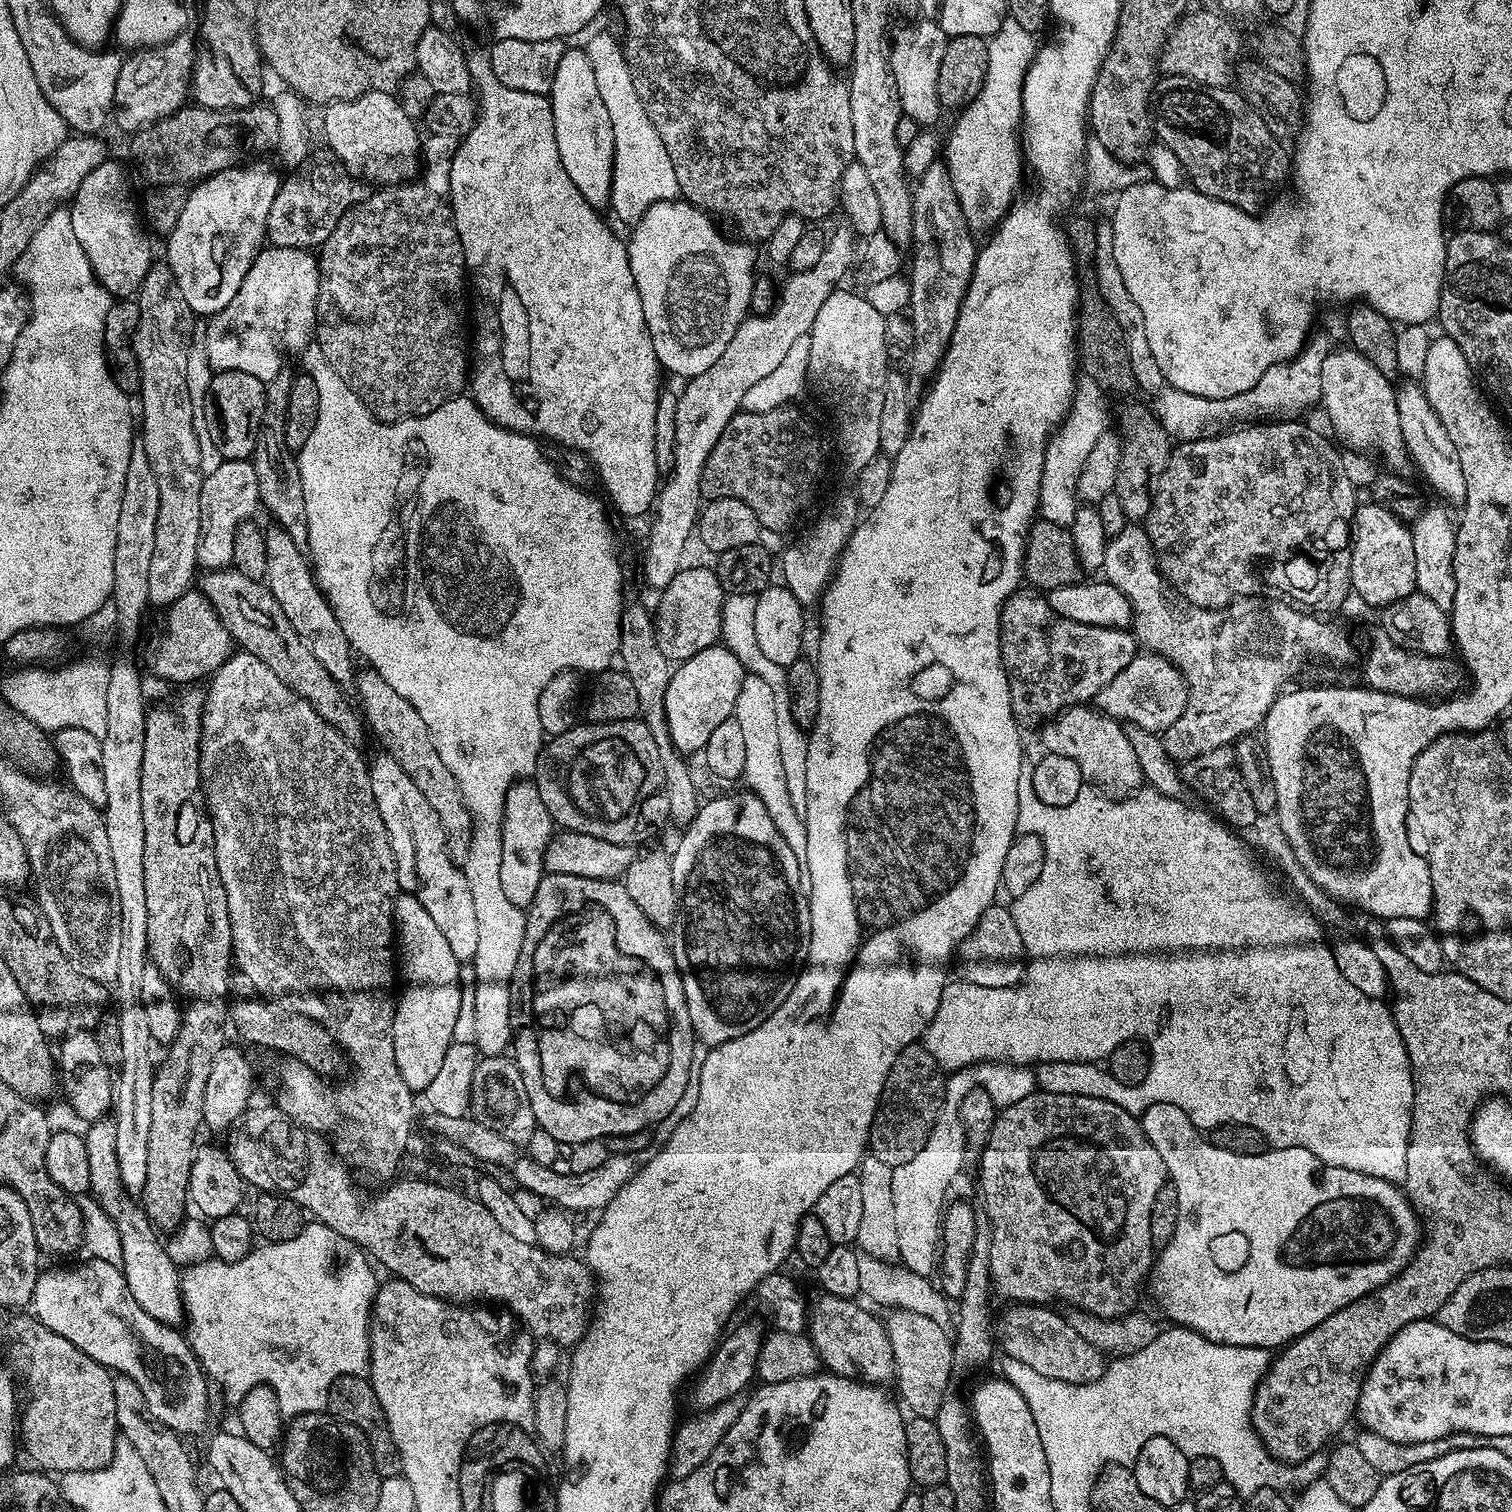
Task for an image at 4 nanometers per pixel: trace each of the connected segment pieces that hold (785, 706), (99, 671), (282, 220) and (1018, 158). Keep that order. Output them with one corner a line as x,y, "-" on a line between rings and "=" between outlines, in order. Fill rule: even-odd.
732,594
725,599
724,615
721,618
723,647
735,654
738,662
744,667
745,673
752,673
770,684
774,692
775,717
778,718
779,749
782,757
783,773
786,777
787,793
794,804
794,809
803,813
806,806
806,750
808,749
808,732
800,727
790,710
788,697
788,673
782,665
774,665
762,654
754,634
754,612
756,596
=
78,660
60,670
48,671
52,670
38,666
16,670
2,686
7,705
47,732
82,729
102,739
107,727
109,665
98,660
=
331,163
312,164
281,183
280,189
275,192
274,206
270,206
268,215
266,240
269,245
309,250
323,246
330,234
334,234
336,227
343,222
344,217
364,203
365,185
343,164
=
1005,22
990,38
988,65
982,90
964,105
956,122
956,129
948,138
948,160
946,167
950,174
950,182
954,186
954,194
960,203
964,221
973,233
987,233
995,229
1000,219
1008,213
1017,199
1016,191
1020,188
1020,168
1022,169
1022,149
1020,147
1020,115
1022,114
1022,86
1024,73
1036,56
1038,40
1016,23

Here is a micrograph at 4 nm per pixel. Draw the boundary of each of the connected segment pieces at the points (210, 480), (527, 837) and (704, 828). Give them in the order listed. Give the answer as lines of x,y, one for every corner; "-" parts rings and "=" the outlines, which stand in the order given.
251,459
226,460
214,474
204,477
202,494
200,495
200,537
196,562
201,569
215,570
232,567
234,558
234,538
238,526
257,514
256,508
261,507
260,491
258,490
258,474
254,470
=
525,778
512,785
504,795
504,824
502,830
502,870
500,877
502,891
506,899
514,902
514,906
527,909
534,902
534,894
538,894
538,882
545,876
544,855
546,846
552,841
554,825
552,815
546,810
546,802
542,802
542,794
538,794
535,783
=
741,790
732,792
729,796
720,796
717,800
705,799
701,803
699,812
692,819
692,823
683,829
684,837
676,844
676,852
671,853
673,880
679,895
679,911
682,919
678,924
676,937
671,937
670,947
676,968
682,978
682,986
686,994
686,1006
690,1010
690,1022
696,1031
696,1039
701,1045
711,1046
730,1042
730,1038
742,1038
742,1034
750,1034
754,1026
762,1026
786,998
790,998
790,990
794,990
794,982
800,976
800,971
808,962
808,947
810,946
810,910
805,885
802,883
802,860
796,856
794,850
787,844
786,838
774,826
762,799
755,792

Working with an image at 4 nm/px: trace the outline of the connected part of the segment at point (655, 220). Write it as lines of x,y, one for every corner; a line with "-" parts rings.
683,198
674,200
663,200
650,210
632,229
632,237
627,237
628,257
630,258
630,270
634,273
634,286
638,286
638,298
642,298
642,314
646,314
646,326
652,335
654,342
654,354
658,358
661,369
665,373
673,372
676,376
691,378
709,370
718,358
722,357
722,352
726,350
730,340
734,337
735,331
738,330
739,324
749,315
748,307
752,304
752,287
756,284
756,276
752,271
756,268
756,252
751,243
741,242
739,239
727,240
726,237
720,236
720,232
715,228
713,217
705,212
703,208
696,208
695,205
688,203

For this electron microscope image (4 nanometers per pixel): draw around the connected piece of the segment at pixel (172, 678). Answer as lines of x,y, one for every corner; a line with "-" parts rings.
189,590
172,604
167,605
164,616
164,633
152,644
148,652
148,664
156,676
179,686
192,686
230,659
234,651
231,634
222,626
214,606
199,590

